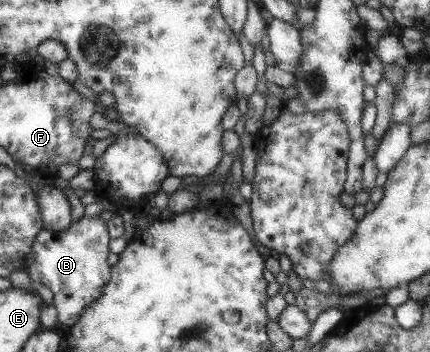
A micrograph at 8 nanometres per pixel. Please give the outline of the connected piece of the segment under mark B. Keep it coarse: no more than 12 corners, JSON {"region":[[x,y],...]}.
{"region":[[101,215],[43,230],[25,272],[73,325],[110,281]]}

